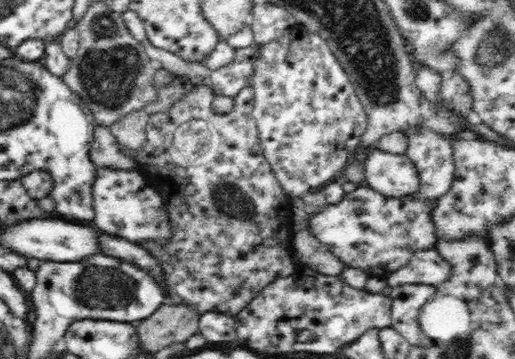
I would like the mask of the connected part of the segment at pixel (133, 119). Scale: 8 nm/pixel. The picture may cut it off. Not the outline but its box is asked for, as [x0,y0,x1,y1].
[108,109,151,150]

